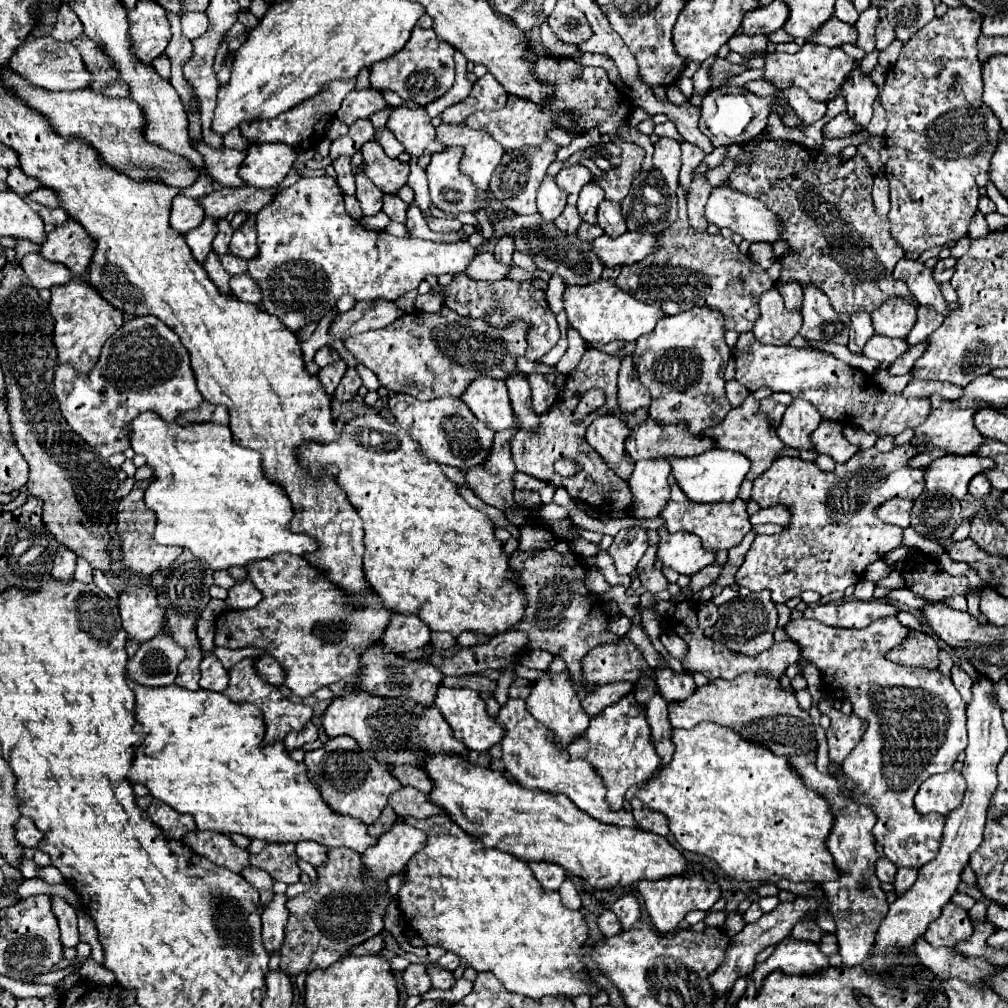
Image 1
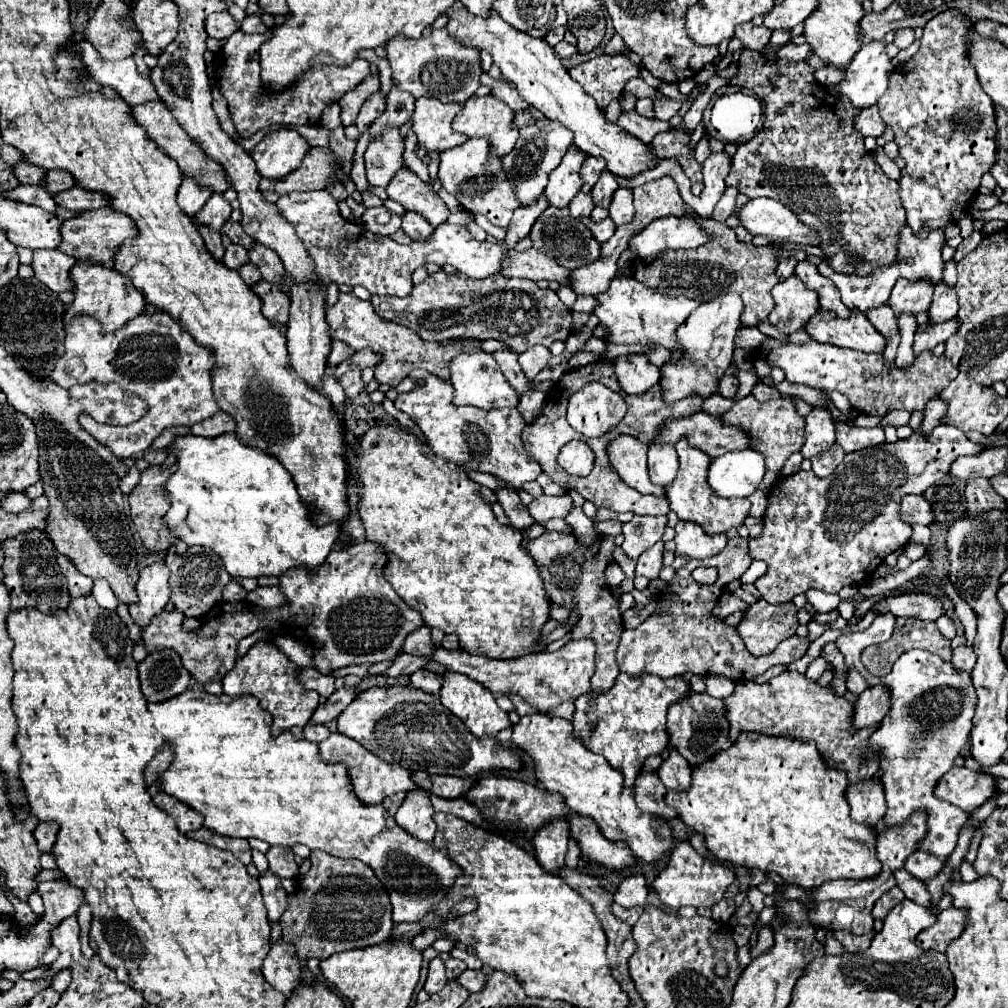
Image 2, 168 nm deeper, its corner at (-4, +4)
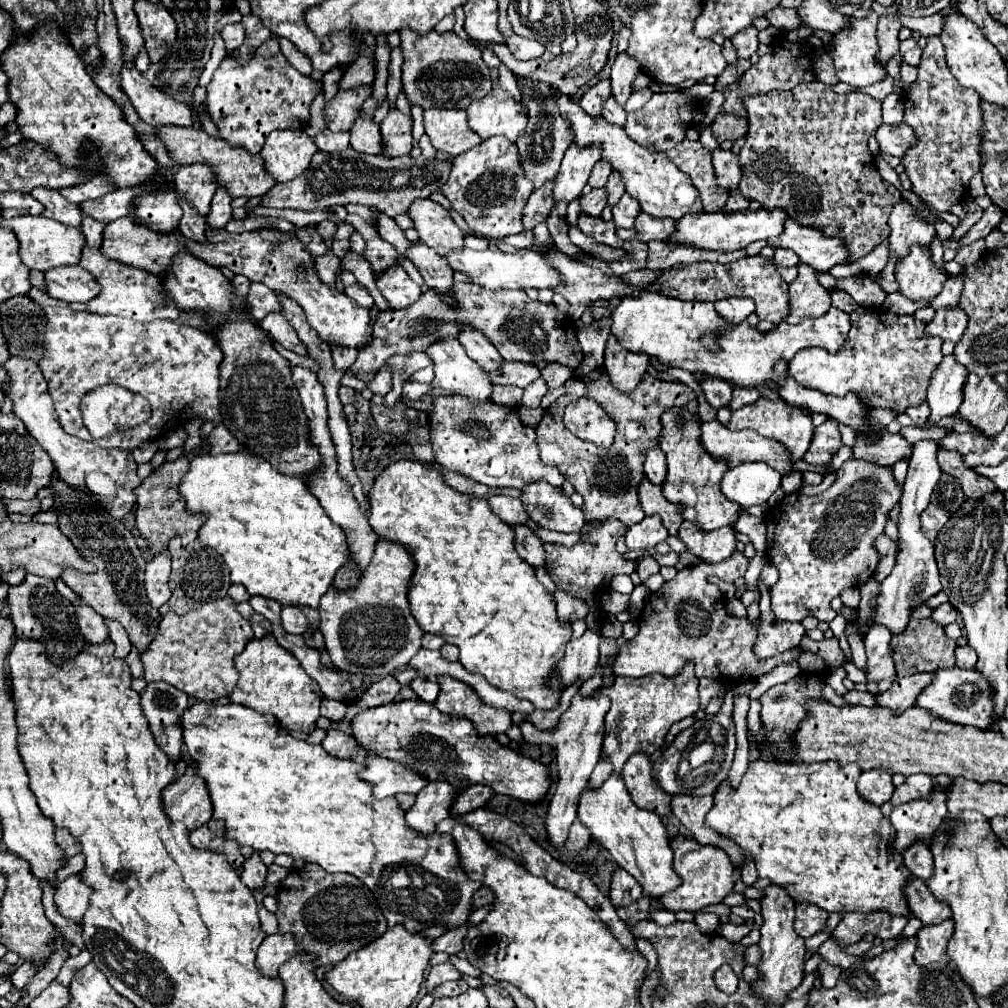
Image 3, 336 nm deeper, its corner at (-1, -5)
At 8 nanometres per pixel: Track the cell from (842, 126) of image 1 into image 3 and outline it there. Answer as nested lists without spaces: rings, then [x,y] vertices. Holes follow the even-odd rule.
[[[899,123],[899,125],[881,125],[875,133],[879,147],[883,153],[895,155],[899,159],[905,157],[905,153],[917,143],[915,131],[909,129],[907,123]]]

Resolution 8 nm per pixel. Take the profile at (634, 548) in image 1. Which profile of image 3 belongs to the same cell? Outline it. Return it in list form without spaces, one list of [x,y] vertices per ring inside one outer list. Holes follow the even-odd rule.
[[[651,515],[651,517],[645,517],[641,523],[629,527],[629,531],[625,535],[625,543],[627,543],[629,551],[635,551],[635,549],[655,547],[657,543],[665,541],[667,537],[669,537],[669,533],[665,533],[665,527],[661,525],[661,517]]]

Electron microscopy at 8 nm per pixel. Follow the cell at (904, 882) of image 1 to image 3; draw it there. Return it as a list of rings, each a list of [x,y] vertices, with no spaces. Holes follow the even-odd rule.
[[[913,843],[905,849],[903,853],[903,859],[905,859],[905,865],[907,869],[911,871],[911,875],[927,881],[927,877],[931,877],[931,871],[933,871],[933,857],[929,853],[929,847],[927,843]]]

